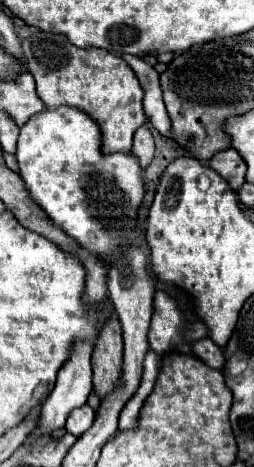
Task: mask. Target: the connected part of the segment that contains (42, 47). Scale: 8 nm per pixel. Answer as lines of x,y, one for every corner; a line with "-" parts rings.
34,31
22,41
28,71
36,79
36,93
46,107
70,105
82,109
102,127
104,153
130,151
134,131
146,121
142,109
142,87
134,71
114,53
96,47
76,47
66,35

